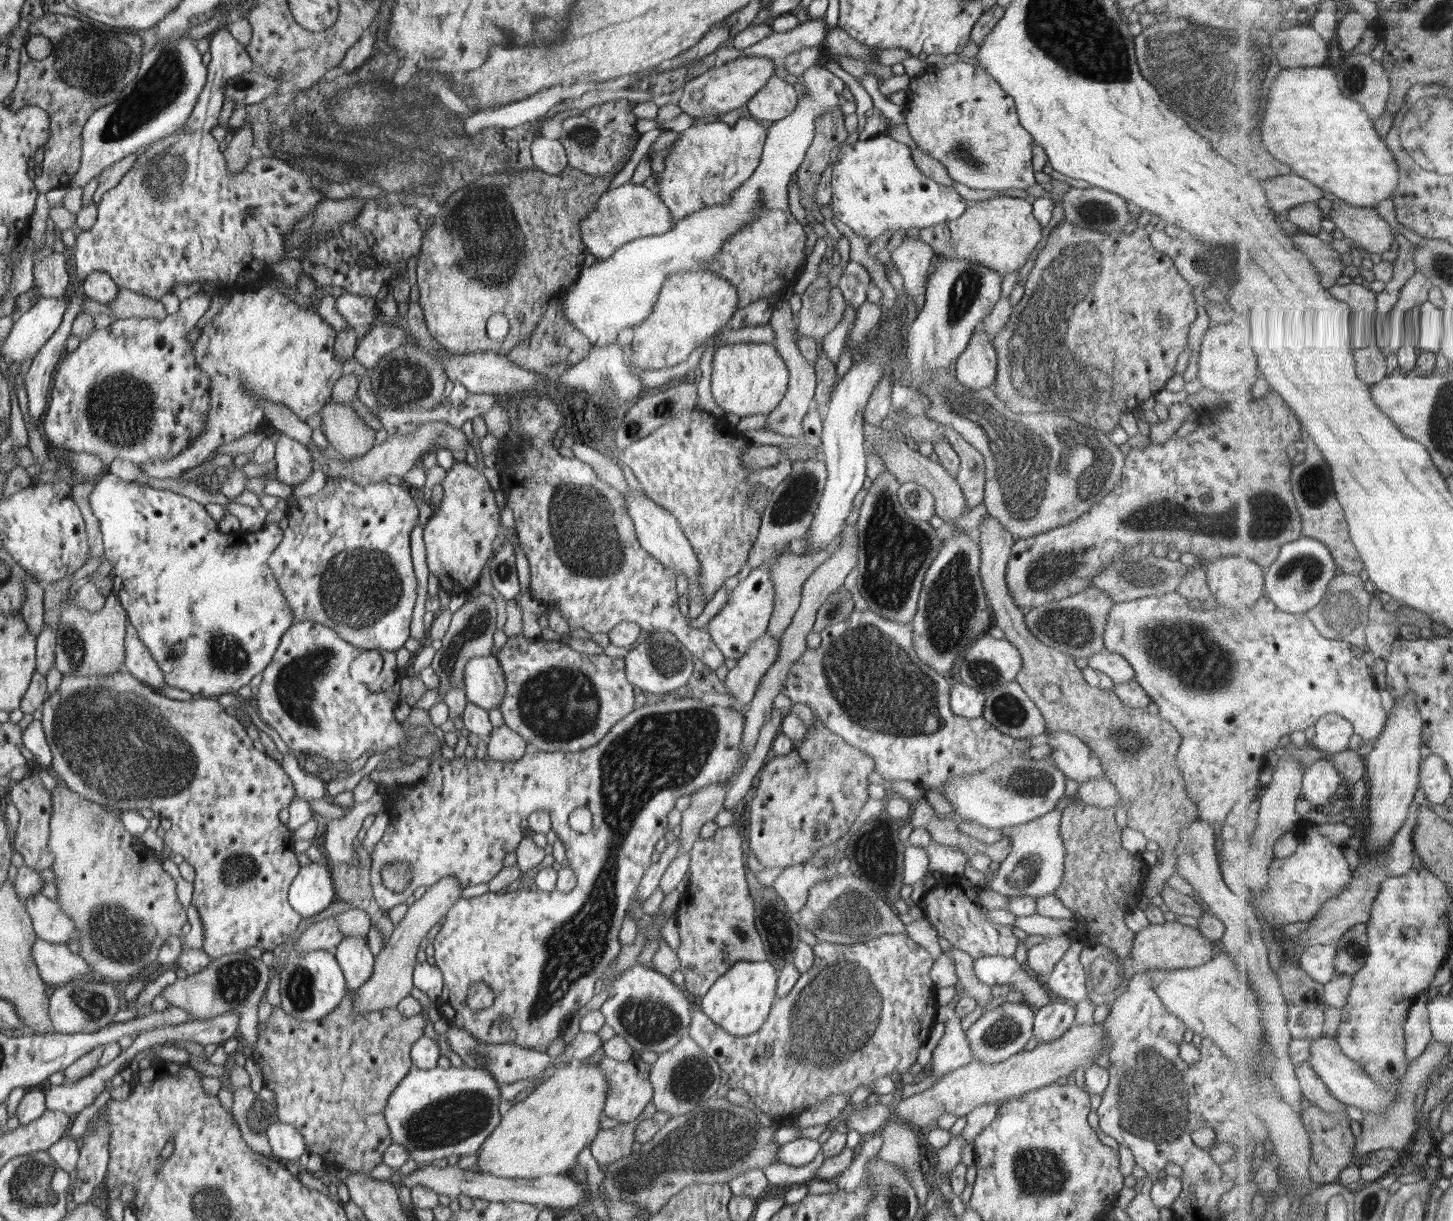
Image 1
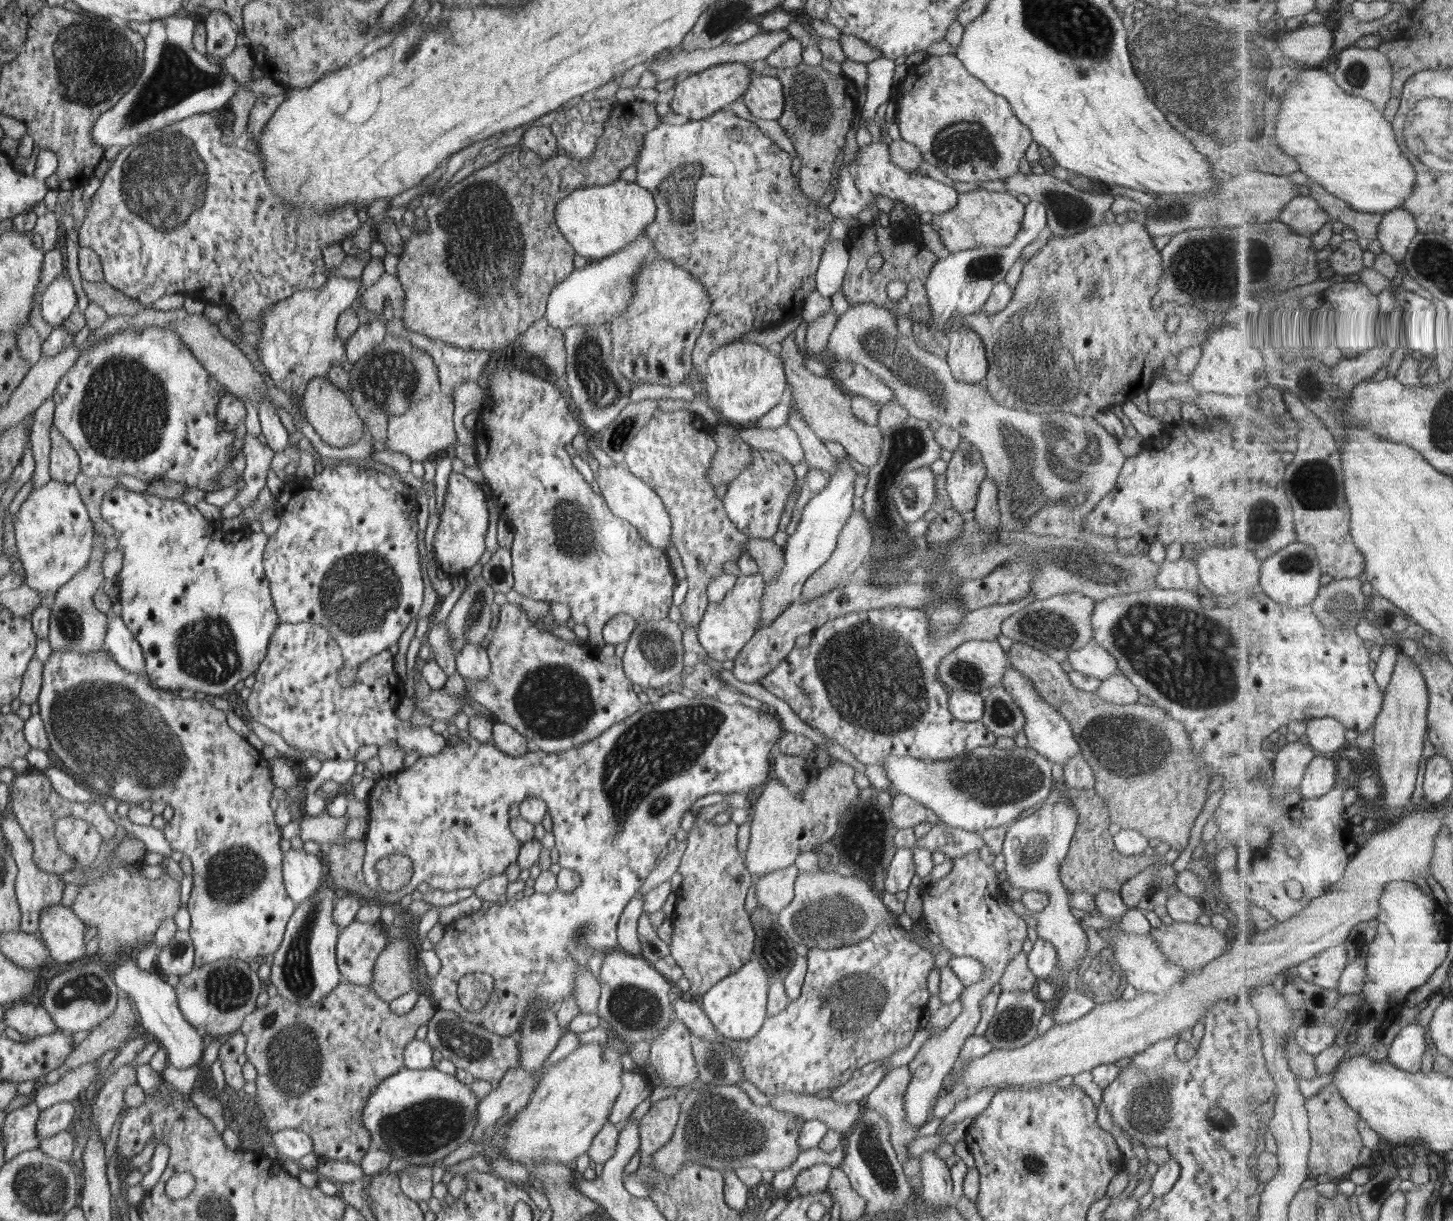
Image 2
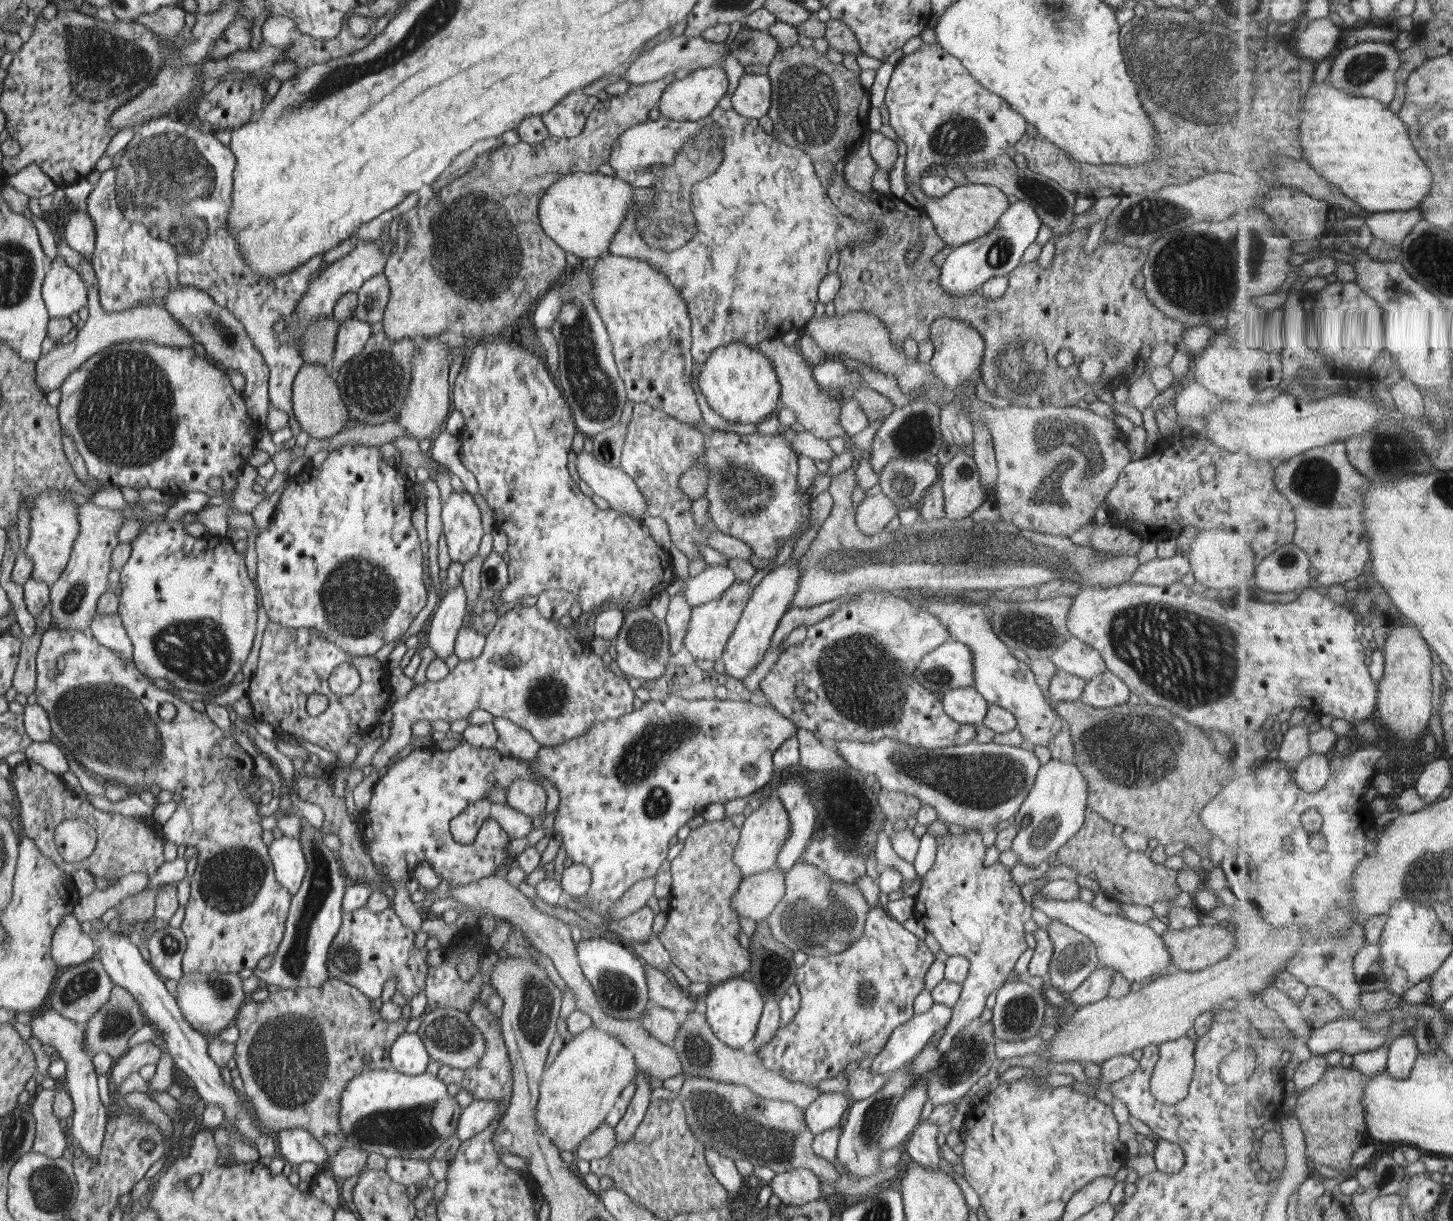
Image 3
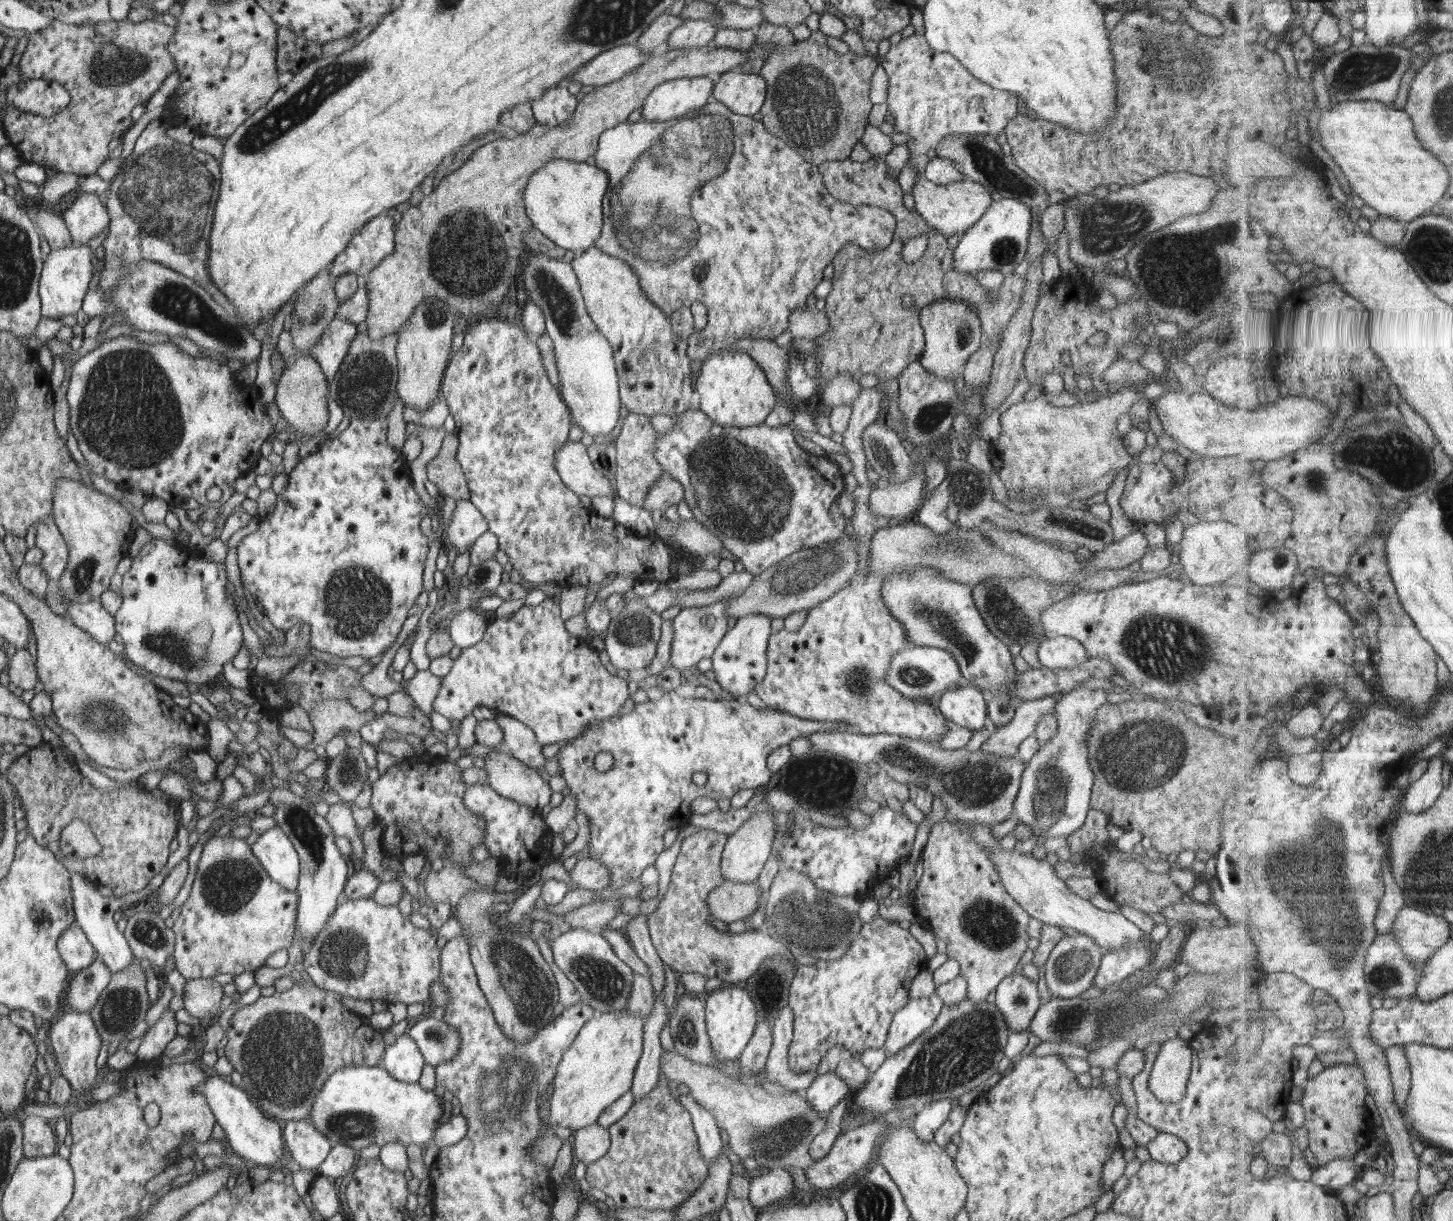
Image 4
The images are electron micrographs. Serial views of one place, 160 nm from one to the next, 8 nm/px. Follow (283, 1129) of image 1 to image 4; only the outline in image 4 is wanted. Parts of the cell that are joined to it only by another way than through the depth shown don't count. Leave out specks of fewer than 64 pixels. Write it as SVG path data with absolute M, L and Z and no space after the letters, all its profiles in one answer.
M307 1120L286 1122L282 1140L296 1164L310 1171L322 1165L332 1148L328 1137Z

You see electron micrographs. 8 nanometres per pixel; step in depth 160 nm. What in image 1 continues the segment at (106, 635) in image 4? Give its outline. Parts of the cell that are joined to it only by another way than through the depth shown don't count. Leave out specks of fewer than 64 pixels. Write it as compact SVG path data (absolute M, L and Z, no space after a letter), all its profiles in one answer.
M131 625L127 626L124 634L124 650L126 655L124 655L123 669L126 673L157 689L165 686L162 670L152 659L150 652L139 640L137 631Z

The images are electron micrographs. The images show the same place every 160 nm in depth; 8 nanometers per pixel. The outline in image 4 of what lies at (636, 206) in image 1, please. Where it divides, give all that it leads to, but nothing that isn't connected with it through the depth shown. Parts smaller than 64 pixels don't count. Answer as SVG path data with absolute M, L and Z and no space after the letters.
M554 159L536 171L524 189L524 205L533 227L554 244L581 254L595 246L607 220L603 200L609 177L604 170L586 162Z

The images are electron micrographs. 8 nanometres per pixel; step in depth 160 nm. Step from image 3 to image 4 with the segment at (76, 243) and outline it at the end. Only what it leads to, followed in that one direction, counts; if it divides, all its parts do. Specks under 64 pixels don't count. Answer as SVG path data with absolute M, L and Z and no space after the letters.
M83 189L62 215L75 243L90 244L109 225L109 212L97 189Z

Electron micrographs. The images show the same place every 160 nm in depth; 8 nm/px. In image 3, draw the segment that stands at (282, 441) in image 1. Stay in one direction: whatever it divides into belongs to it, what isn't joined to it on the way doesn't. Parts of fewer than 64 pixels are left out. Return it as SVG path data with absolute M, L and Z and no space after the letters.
M195 286L171 287L164 298L167 311L172 313L174 318L190 331L196 342L200 342L204 346L208 355L222 363L224 367L238 370L244 376L244 398L248 399L248 410L251 411L252 418L256 418L260 423L261 428L266 429L268 414L272 412L268 398L269 366L250 340L244 325L227 308L216 304L209 294Z

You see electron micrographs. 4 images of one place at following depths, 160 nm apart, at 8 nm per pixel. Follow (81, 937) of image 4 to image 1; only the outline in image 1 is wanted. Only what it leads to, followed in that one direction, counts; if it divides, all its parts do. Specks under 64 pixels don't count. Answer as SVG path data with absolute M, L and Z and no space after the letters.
M38 895L26 899L25 903L39 938L52 944L66 944L74 932L75 924L62 912L57 901Z

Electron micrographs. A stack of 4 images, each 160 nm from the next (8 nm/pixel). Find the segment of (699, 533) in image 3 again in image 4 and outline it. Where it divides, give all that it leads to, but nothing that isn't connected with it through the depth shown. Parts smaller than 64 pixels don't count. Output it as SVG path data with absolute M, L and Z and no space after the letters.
M628 414L615 440L617 450L617 469L614 478L617 493L624 500L637 507L642 507L649 488L663 475L663 466L653 454L655 440L661 434L652 428L650 417L642 414Z

